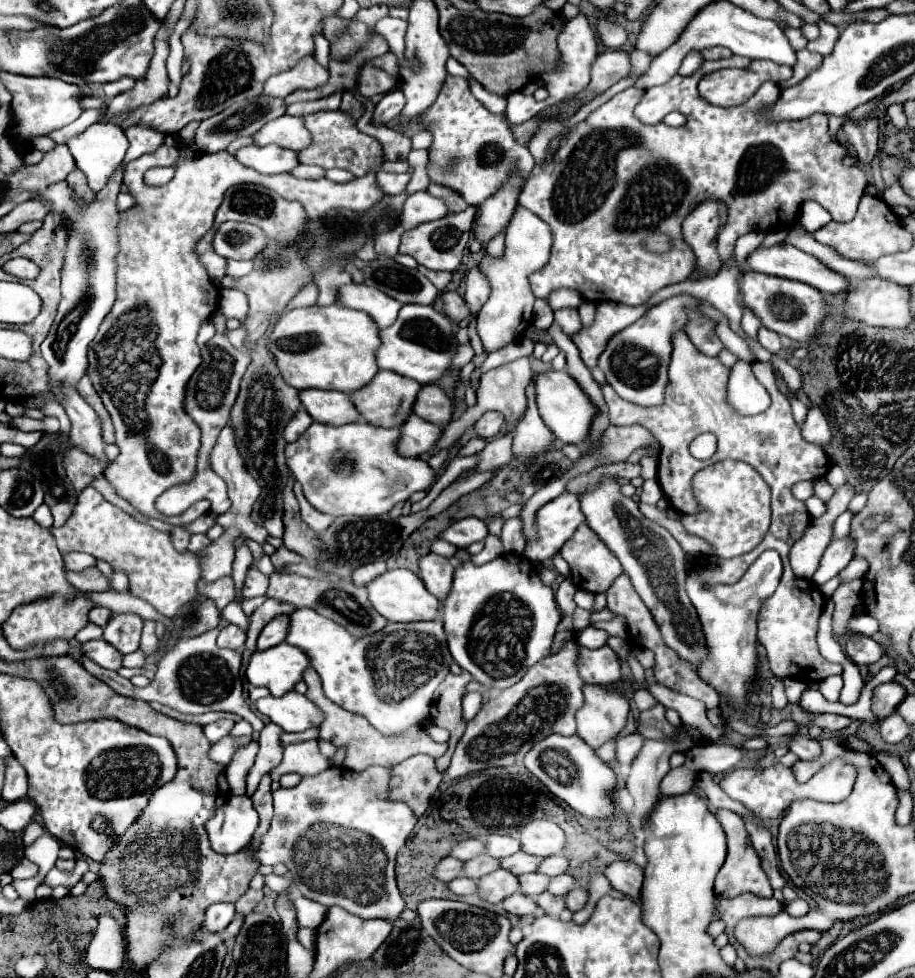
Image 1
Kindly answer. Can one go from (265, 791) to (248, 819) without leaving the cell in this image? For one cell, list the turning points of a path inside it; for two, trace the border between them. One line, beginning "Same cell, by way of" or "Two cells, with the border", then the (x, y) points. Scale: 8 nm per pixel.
Two cells, with the border (251, 798), (254, 809), (257, 811), (260, 817), (260, 825), (258, 825), (254, 834), (255, 840)

